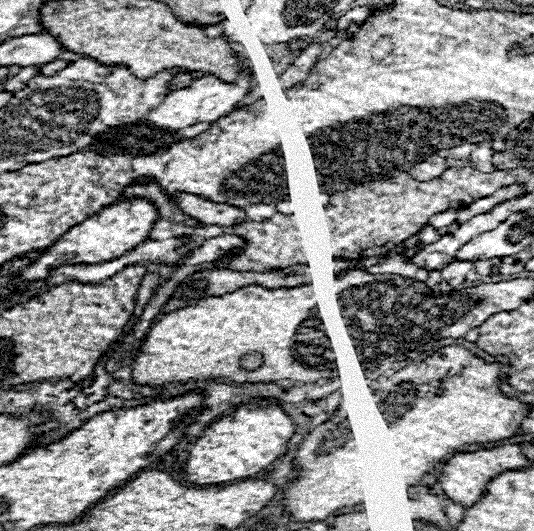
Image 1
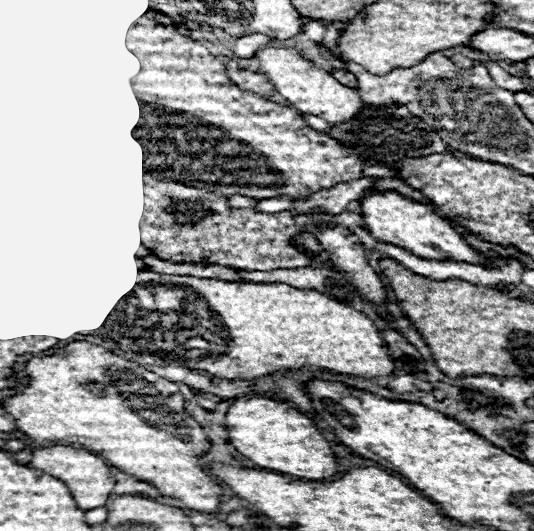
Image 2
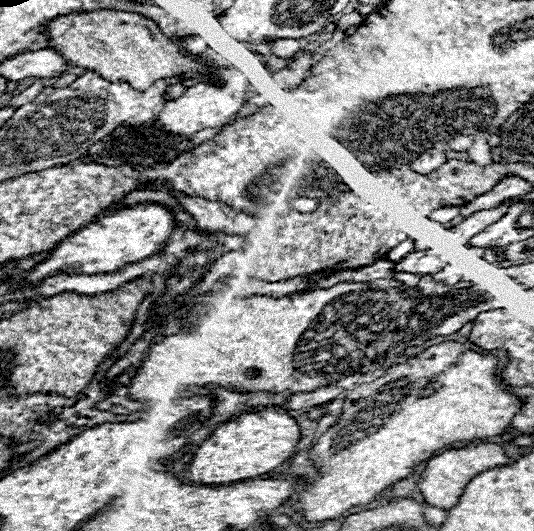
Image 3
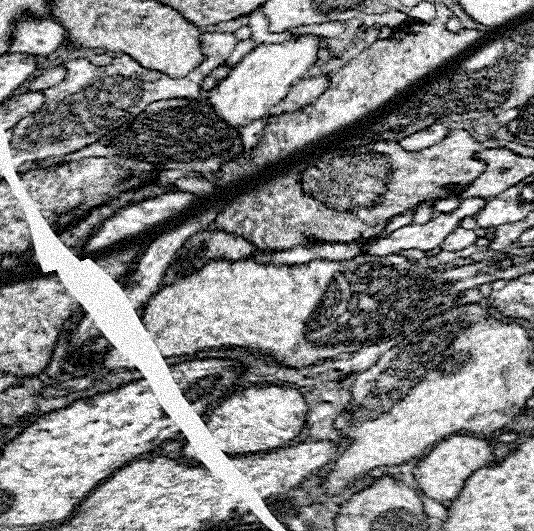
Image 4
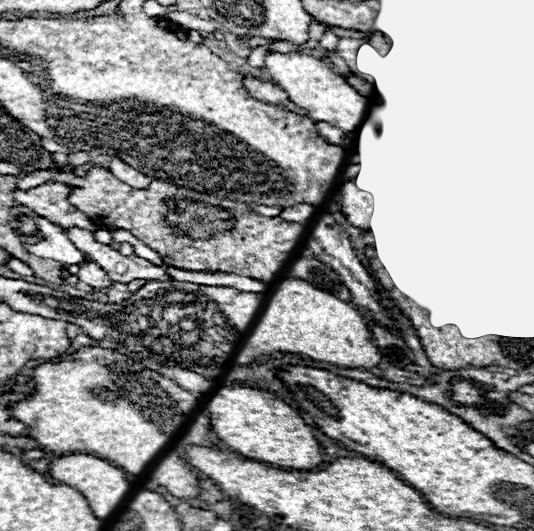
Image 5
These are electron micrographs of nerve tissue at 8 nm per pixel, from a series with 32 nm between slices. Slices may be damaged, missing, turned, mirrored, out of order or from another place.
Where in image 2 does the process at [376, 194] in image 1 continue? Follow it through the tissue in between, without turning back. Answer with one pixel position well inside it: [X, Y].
[242, 238]

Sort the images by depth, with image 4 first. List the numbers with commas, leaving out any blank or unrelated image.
4, 5, 2, 3, 1

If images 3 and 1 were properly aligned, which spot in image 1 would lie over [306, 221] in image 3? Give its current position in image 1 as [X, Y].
[288, 220]

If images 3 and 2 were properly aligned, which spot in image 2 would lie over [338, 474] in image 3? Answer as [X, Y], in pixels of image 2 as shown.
[188, 467]

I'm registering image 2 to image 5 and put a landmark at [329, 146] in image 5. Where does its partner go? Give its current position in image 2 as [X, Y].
[313, 136]

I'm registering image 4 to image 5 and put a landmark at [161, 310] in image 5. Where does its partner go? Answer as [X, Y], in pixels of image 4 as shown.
[389, 284]

